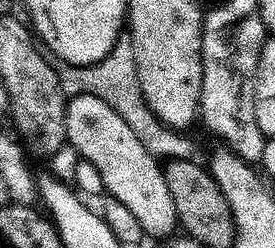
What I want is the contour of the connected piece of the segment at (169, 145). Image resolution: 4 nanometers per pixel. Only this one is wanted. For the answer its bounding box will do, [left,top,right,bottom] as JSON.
[58,40,195,162]

